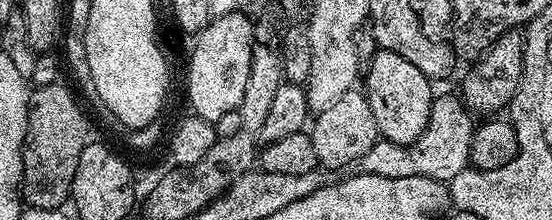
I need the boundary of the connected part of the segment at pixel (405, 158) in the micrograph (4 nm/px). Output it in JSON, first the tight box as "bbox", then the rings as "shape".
{"bbox":[358,96,474,183],"shape":[[[437,96],[432,102],[430,119],[426,123],[426,131],[414,139],[409,145],[399,145],[393,141],[377,140],[366,155],[358,162],[361,173],[382,175],[390,179],[406,179],[407,177],[429,177],[441,183],[454,179],[454,175],[465,172],[469,168],[470,143],[474,132],[474,117],[464,108],[459,96]]]}

